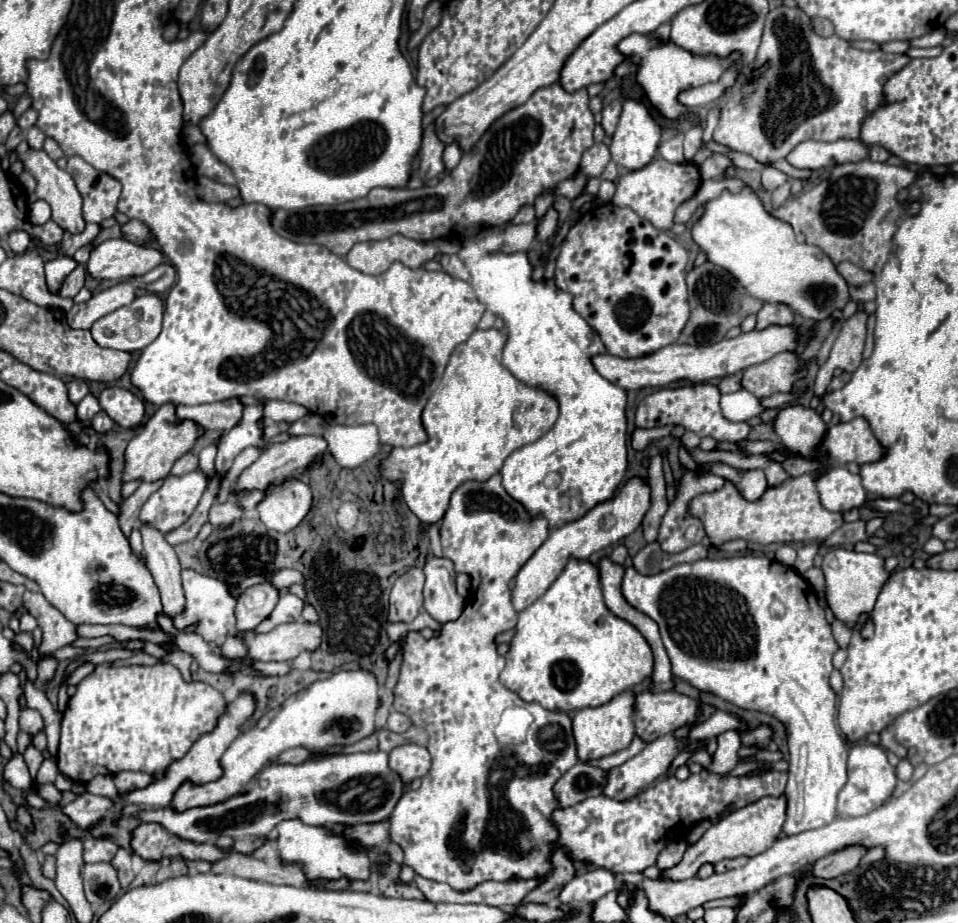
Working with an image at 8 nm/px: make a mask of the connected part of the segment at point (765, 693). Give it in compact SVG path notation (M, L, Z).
M739 556L739 558L703 558L691 564L677 564L665 572L659 572L655 576L641 576L633 566L625 570L623 576L623 596L625 600L641 610L643 614L647 614L649 618L653 618L659 624L661 630L661 638L665 644L665 650L671 658L673 664L673 674L681 680L687 680L693 688L697 688L699 692L709 692L715 694L739 708L745 710L757 710L757 712L765 712L773 718L777 718L779 722L785 724L787 730L787 744L789 744L789 782L785 788L785 798L787 798L787 820L783 824L783 834L785 836L795 836L799 832L805 830L813 830L813 828L821 828L825 824L829 824L831 820L837 818L837 794L843 788L843 784L847 782L847 772L845 772L845 764L847 764L847 754L849 748L845 744L845 740L839 736L837 726L835 726L835 702L837 696L829 686L829 674L833 670L831 658L833 654L839 650L833 634L831 634L831 626L825 620L825 612L819 608L817 604L817 596L811 584L807 584L793 568L783 566L779 562L771 562L767 558L761 556Z

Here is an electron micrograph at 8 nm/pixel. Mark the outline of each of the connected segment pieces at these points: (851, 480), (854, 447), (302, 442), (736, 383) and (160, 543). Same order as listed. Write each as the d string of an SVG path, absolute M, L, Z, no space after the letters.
M843 466L827 468L817 478L817 490L821 494L821 504L831 512L861 508L867 502L867 492L861 484L861 476L851 474Z
M853 418L849 422L839 422L831 426L819 446L819 452L843 464L867 464L877 462L885 456L885 448L873 436L865 418Z
M297 436L297 438L289 438L287 442L279 442L279 444L271 444L265 452L261 452L261 456L257 458L257 462L253 466L249 466L237 480L235 490L239 494L245 494L249 490L263 490L267 488L271 482L279 482L287 476L291 476L293 472L303 472L307 470L319 456L323 456L327 452L327 442L323 436Z
M739 374L727 376L727 378L723 378L723 380L719 382L717 388L719 388L723 394L725 394L725 392L737 392L737 390L741 388L741 376L739 376Z
M139 524L143 536L143 558L151 572L163 604L163 614L175 618L185 608L185 596L181 586L181 566L171 544L167 544L163 532L151 524Z

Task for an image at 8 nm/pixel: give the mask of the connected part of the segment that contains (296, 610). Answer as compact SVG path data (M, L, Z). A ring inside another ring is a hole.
M295 594L281 596L277 606L275 606L275 610L255 628L255 632L269 632L269 630L273 630L279 624L301 620L303 606L305 606L305 602L299 596L295 596Z

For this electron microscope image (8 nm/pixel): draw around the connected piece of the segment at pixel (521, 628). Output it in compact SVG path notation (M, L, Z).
M571 558L549 590L529 608L519 612L515 636L511 638L509 652L505 654L501 684L507 690L517 692L525 702L539 702L547 710L571 712L601 706L649 678L651 672L653 654L647 640L635 626L613 616L613 612L605 606L601 598L599 568L589 560Z

